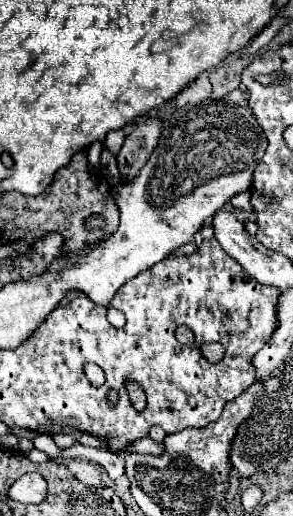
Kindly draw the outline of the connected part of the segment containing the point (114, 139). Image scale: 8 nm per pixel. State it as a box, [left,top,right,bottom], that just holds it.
[105,130,125,154]

